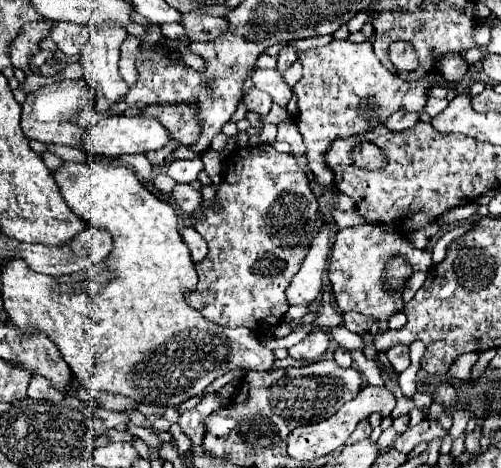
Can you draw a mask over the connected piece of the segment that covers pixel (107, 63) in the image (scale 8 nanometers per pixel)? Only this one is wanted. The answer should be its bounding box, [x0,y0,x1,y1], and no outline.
[80,25,130,113]

